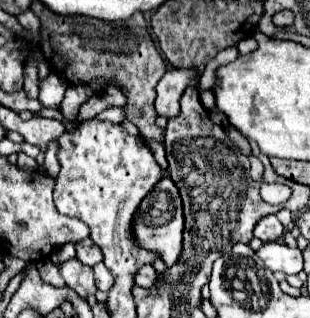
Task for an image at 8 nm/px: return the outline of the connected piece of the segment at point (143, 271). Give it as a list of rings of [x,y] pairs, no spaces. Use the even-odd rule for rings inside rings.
[[[145,264],[145,266],[139,268],[139,272],[135,274],[135,280],[137,280],[139,286],[143,286],[143,288],[151,288],[151,286],[157,284],[157,272],[153,270],[151,264]]]

